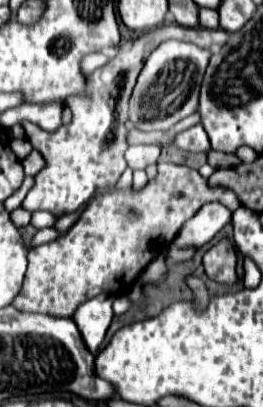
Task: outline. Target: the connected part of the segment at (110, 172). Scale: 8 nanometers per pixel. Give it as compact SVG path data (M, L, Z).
M170 24L170 26L160 26L158 30L152 30L152 32L146 32L142 34L140 38L134 40L132 48L130 50L122 50L118 52L116 58L112 58L108 64L104 64L102 68L94 70L92 74L86 76L86 90L82 96L70 96L68 98L68 104L70 104L70 110L72 110L72 124L68 126L62 126L58 128L56 132L46 132L42 128L38 128L36 124L28 122L28 120L22 120L20 126L24 128L26 132L26 138L28 142L44 156L46 160L46 170L42 170L34 180L34 188L28 192L26 200L22 202L22 208L26 208L28 212L36 212L36 210L46 210L46 212L52 212L56 218L64 216L64 214L72 214L76 212L96 190L102 190L102 188L112 188L118 178L122 176L124 168L126 168L126 160L124 160L124 152L128 148L128 142L126 142L126 122L128 122L128 100L130 100L130 92L134 88L134 80L138 78L138 72L142 70L144 66L144 60L146 56L164 40L168 38L176 38L176 40L184 40L184 42L192 42L192 44L198 44L202 48L212 48L212 46L222 46L228 38L228 34L224 30L208 30L208 28L182 28L178 24Z

